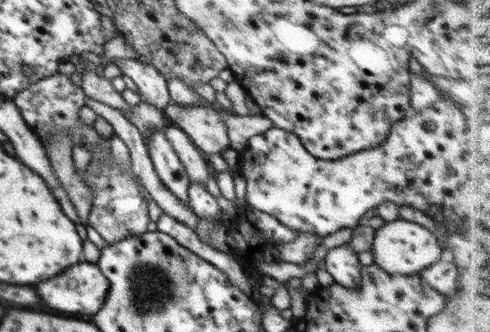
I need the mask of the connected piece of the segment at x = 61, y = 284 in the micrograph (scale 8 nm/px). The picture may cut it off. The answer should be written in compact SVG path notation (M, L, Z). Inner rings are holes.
M84 262L84 264L74 264L62 274L54 276L52 280L40 282L36 290L40 292L40 298L54 310L60 312L78 312L78 314L96 314L102 306L110 289L110 281L102 274L97 264Z

